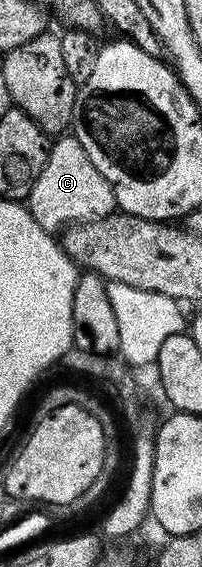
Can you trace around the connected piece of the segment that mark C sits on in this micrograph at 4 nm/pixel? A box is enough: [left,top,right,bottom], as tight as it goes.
[25,136,116,232]

